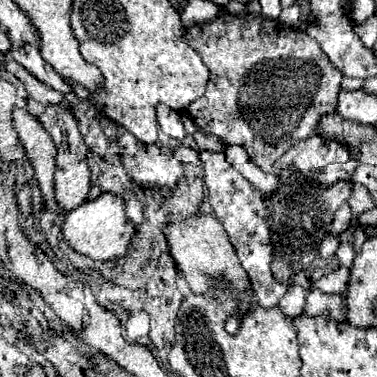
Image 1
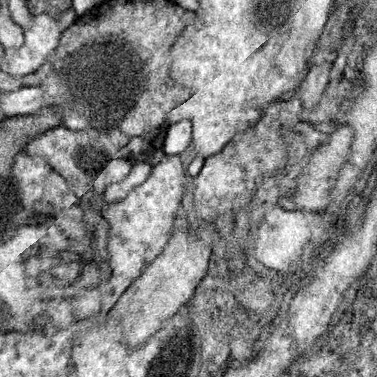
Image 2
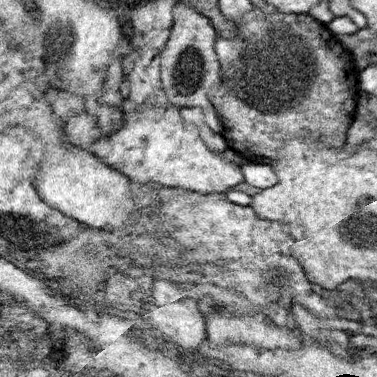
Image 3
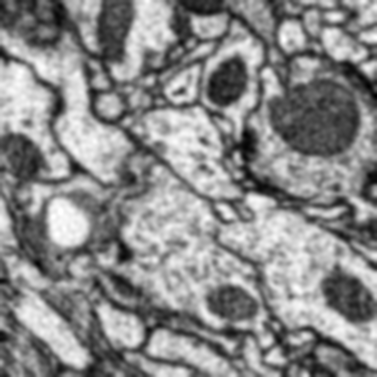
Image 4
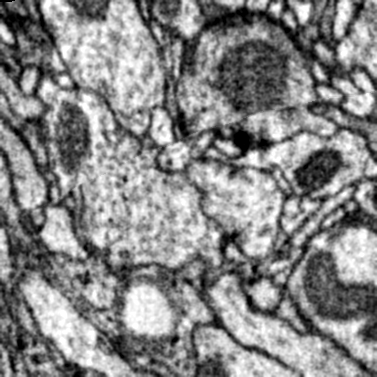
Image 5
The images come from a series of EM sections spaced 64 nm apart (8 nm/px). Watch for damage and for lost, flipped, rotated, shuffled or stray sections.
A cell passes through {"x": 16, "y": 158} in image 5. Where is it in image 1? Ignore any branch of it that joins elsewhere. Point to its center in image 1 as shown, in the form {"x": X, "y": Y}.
{"x": 73, "y": 181}

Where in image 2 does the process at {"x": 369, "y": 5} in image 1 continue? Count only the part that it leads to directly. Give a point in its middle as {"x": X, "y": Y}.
{"x": 20, "y": 15}

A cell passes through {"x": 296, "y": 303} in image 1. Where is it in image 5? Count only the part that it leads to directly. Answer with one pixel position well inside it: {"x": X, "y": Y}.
{"x": 265, "y": 294}

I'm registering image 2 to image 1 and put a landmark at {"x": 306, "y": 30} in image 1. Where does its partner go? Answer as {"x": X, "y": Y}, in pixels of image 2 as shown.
{"x": 68, "y": 23}

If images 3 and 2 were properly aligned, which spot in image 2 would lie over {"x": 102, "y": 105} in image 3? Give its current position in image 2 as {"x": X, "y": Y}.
{"x": 78, "y": 281}

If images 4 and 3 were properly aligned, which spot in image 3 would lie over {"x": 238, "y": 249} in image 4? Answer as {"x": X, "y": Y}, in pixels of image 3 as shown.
{"x": 281, "y": 214}

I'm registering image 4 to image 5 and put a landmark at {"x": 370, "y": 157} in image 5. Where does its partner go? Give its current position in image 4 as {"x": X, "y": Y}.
{"x": 242, "y": 31}

